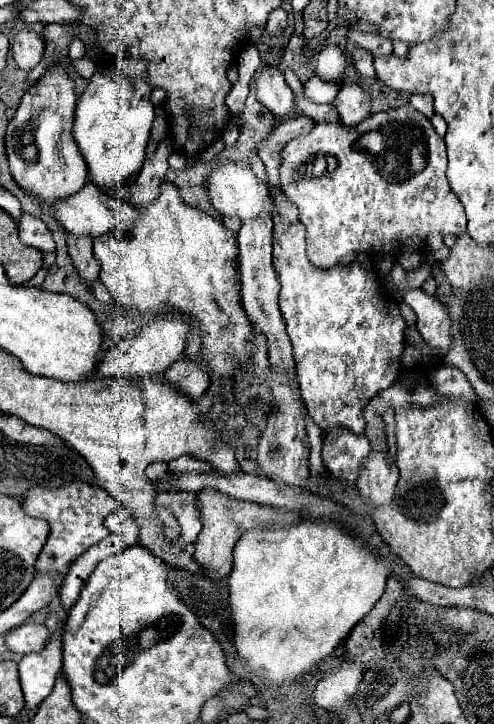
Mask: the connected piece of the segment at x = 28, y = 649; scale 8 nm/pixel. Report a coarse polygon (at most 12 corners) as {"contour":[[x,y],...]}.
{"contour":[[25,623],[7,633],[7,647],[27,655],[51,639],[45,625]]}

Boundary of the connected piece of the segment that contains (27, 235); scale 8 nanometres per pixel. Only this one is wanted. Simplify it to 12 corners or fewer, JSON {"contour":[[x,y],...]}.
{"contour":[[33,215],[19,221],[23,243],[43,255],[55,251],[55,241],[45,223]]}

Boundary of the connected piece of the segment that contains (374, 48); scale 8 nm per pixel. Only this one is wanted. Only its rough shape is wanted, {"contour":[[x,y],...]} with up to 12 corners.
{"contour":[[355,29],[347,37],[373,57],[391,55],[393,43]]}

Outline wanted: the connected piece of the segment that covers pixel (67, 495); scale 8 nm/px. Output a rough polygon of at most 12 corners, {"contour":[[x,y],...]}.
{"contour":[[73,481],[33,485],[21,505],[49,523],[35,575],[67,577],[109,535],[119,501]]}

